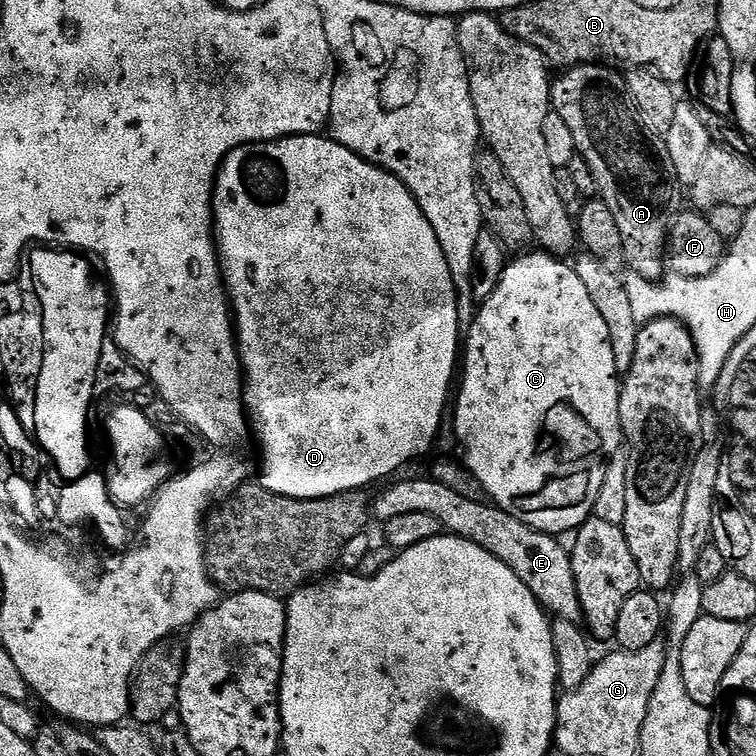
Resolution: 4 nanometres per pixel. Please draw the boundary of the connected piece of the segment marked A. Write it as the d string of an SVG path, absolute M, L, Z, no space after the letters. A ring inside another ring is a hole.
M589 62L561 71L559 75L552 80L551 111L557 112L562 122L570 126L576 151L590 166L590 174L594 174L599 199L604 200L606 206L610 206L610 214L614 214L614 223L622 233L625 265L642 278L659 281L666 272L668 234L674 213L681 207L682 191L676 179L674 162L670 162L667 143L663 139L653 138L642 127L628 98L627 79L615 67Z

